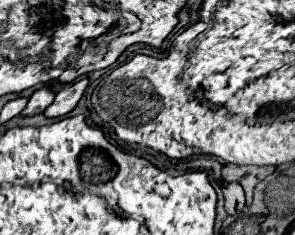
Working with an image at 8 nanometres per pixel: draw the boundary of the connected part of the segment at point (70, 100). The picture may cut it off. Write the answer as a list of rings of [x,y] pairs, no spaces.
[[[82,76],[82,78],[78,78],[76,82],[64,86],[64,88],[56,94],[54,102],[44,110],[44,114],[50,116],[50,118],[56,118],[56,116],[64,116],[64,114],[68,114],[70,110],[74,110],[74,106],[76,106],[78,100],[82,98],[84,90],[88,88],[88,82],[90,82],[88,76]]]

